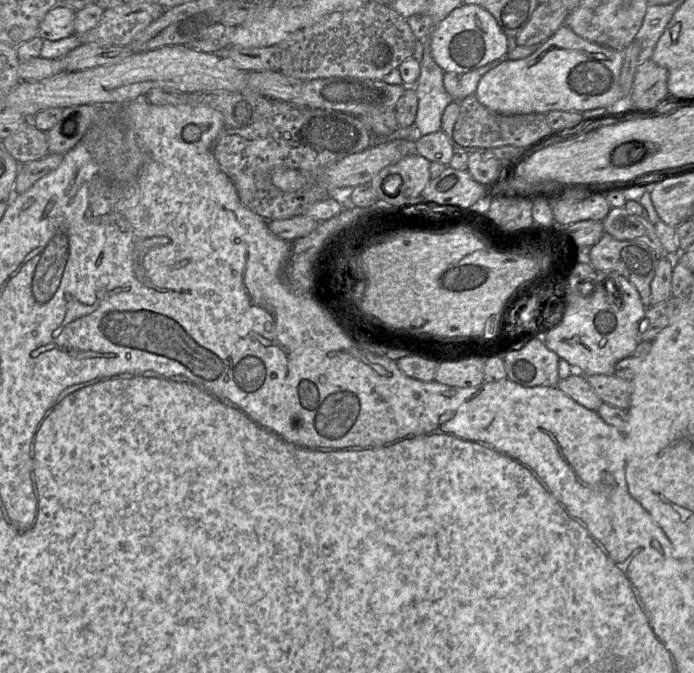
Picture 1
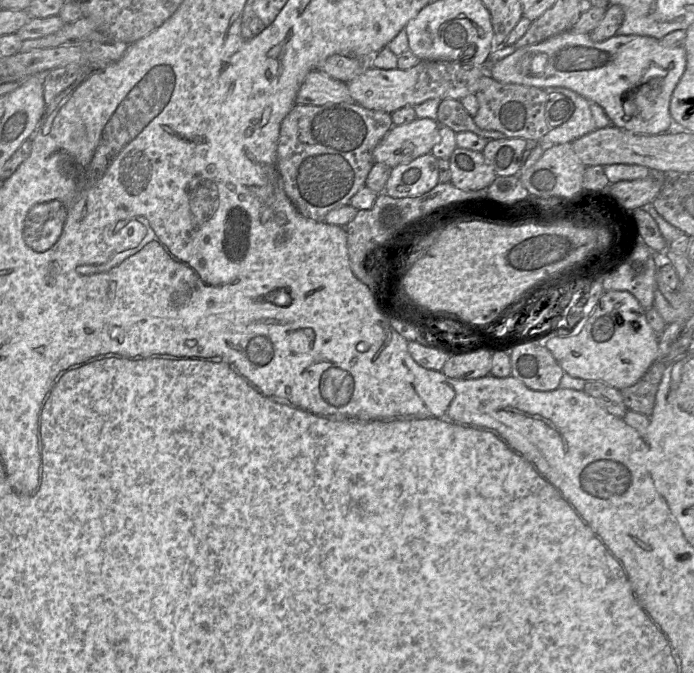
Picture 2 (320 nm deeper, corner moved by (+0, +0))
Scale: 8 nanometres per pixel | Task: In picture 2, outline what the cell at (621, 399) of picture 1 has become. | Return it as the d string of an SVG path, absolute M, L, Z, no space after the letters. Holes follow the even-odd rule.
M658 359L634 385L619 390L628 410L650 417L662 374L668 363Z

